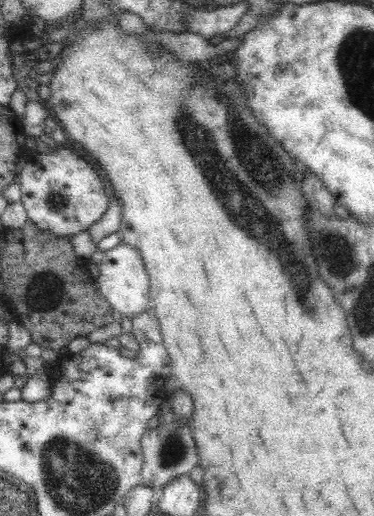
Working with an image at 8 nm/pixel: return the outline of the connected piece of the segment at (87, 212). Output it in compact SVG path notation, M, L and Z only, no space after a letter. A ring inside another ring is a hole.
M61 144L52 148L52 152L30 153L29 161L23 165L17 178L20 201L28 220L41 231L70 238L71 235L87 231L95 221L103 217L109 207L109 195L105 193L105 179L93 163Z

